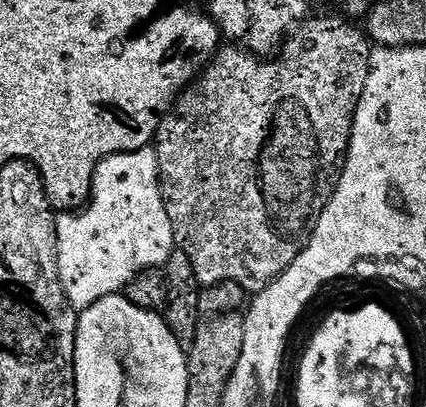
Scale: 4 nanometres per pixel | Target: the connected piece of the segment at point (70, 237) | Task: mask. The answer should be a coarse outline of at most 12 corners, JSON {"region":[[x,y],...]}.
{"region":[[154,146],[102,159],[55,228],[80,313],[177,248]]}

